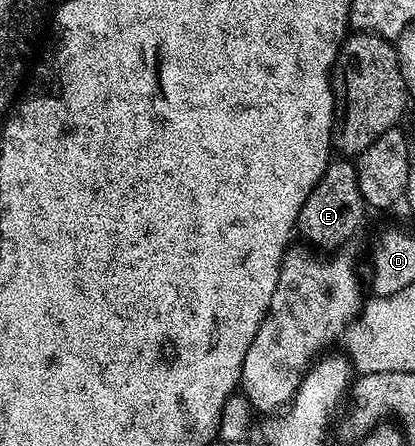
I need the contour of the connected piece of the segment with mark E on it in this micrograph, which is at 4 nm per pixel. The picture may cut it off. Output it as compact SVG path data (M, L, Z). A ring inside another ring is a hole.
M344 158L329 163L320 177L319 183L311 190L306 203L302 206L298 223L298 234L308 238L307 245L320 252L336 252L347 238L352 238L364 222L364 213L368 207L364 202L358 185L355 165ZM338 160L338 161L337 161ZM317 246L317 247L316 247ZM320 249L320 250L319 250Z

